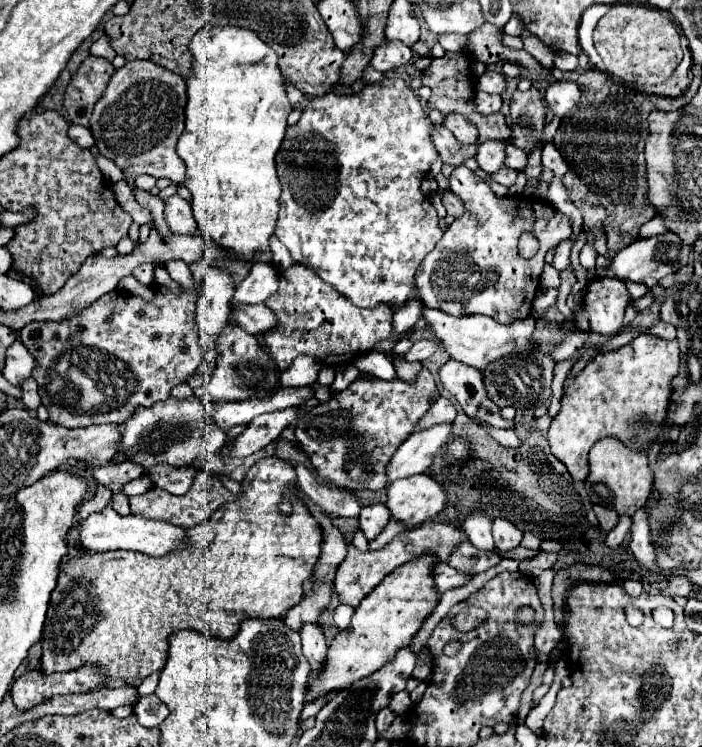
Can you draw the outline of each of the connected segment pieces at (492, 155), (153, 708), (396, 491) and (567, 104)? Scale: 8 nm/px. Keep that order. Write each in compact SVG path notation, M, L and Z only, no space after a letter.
M481 142L478 146L475 159L483 172L493 174L499 168L503 168L505 146L501 142Z
M155 694L141 696L139 702L137 702L137 706L135 706L133 710L135 710L137 720L139 720L143 726L147 726L147 728L159 726L159 724L169 716L167 706L165 706Z
M427 474L395 480L387 486L387 508L391 518L415 528L437 516L445 506L443 486Z
M571 80L553 82L547 90L547 102L559 116L565 116L579 102L579 98L581 98L581 88L577 82Z

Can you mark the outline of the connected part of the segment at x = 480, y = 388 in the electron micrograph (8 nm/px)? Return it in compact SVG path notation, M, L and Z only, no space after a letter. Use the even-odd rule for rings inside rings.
M449 360L447 364L441 366L439 380L443 388L455 396L455 400L461 404L461 408L469 418L481 418L495 428L505 428L505 430L515 428L515 422L503 420L499 414L499 406L495 406L495 402L489 400L479 370Z

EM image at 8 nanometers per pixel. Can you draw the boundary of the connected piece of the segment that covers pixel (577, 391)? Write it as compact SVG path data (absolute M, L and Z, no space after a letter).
M641 334L619 350L599 352L575 380L567 380L561 412L549 428L549 446L575 480L587 478L587 454L601 438L617 438L625 446L647 454L655 428L665 424L667 402L671 402L671 378L679 372L679 362L677 340Z

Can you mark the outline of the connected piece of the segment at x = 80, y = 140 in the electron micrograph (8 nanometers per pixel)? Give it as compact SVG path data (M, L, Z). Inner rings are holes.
M71 124L71 128L69 128L69 138L71 138L75 144L83 146L83 148L91 148L93 142L95 142L89 128L85 128L85 126L75 126L75 124Z

